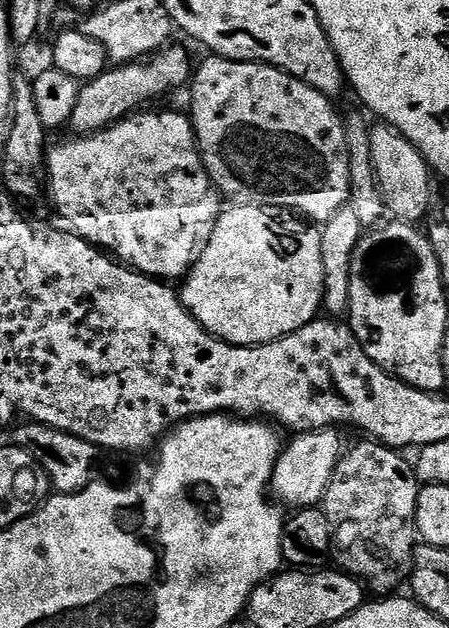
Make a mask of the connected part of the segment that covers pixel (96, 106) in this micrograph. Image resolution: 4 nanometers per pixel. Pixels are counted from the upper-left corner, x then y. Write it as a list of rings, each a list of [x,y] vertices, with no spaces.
[[[167,44],[163,46],[162,49],[159,50],[157,54],[149,55],[137,62],[127,62],[125,64],[115,65],[113,68],[107,68],[106,71],[104,71],[103,74],[101,74],[100,76],[96,76],[95,78],[89,79],[89,81],[87,81],[85,85],[82,86],[82,91],[80,92],[80,96],[76,100],[76,108],[72,112],[72,116],[70,117],[69,120],[69,125],[71,127],[75,126],[75,128],[78,129],[75,131],[77,131],[79,135],[95,134],[97,132],[105,130],[106,127],[108,126],[113,126],[115,122],[118,122],[119,120],[121,120],[121,118],[127,117],[127,115],[129,115],[131,112],[137,111],[139,108],[145,107],[147,104],[150,104],[150,103],[145,104],[145,102],[150,102],[153,100],[153,98],[158,98],[161,96],[161,94],[166,94],[169,92],[169,90],[176,89],[177,86],[183,85],[182,87],[185,87],[187,83],[191,81],[192,78],[192,62],[190,66],[190,54],[188,51],[185,50],[184,47],[174,45],[175,44]]]

